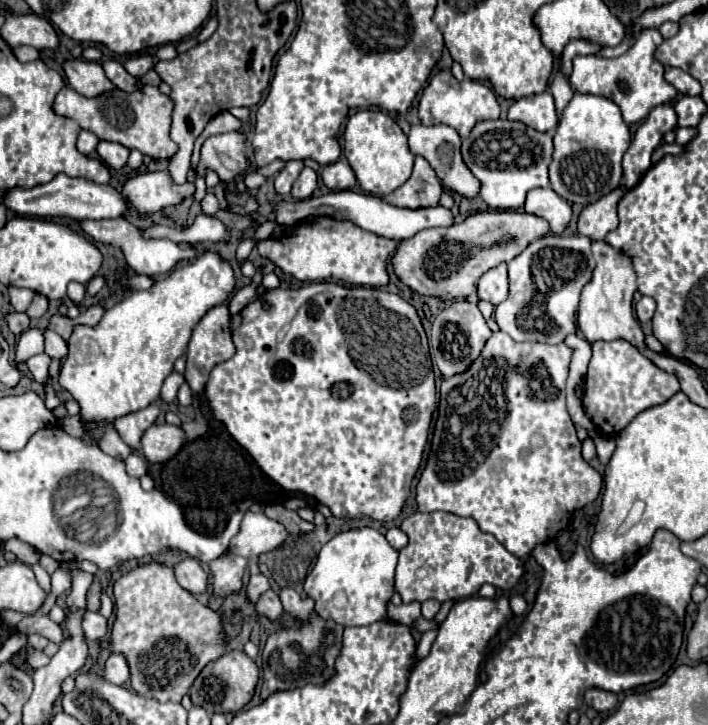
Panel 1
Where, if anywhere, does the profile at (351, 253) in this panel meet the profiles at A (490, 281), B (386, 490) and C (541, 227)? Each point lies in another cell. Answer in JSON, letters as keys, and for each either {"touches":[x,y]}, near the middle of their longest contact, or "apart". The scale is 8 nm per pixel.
{"A":"apart","B":{"touches":[359,286]},"C":{"touches":[393,253]}}

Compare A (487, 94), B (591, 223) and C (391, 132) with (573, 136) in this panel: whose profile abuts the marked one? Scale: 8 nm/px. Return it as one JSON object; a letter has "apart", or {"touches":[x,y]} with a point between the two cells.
{"A":"apart","B":{"touches":[603,195]},"C":"apart"}

